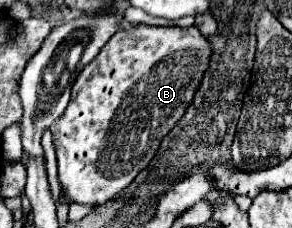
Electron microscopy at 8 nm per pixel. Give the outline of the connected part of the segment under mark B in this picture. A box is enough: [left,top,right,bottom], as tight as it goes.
[51,26,213,204]

